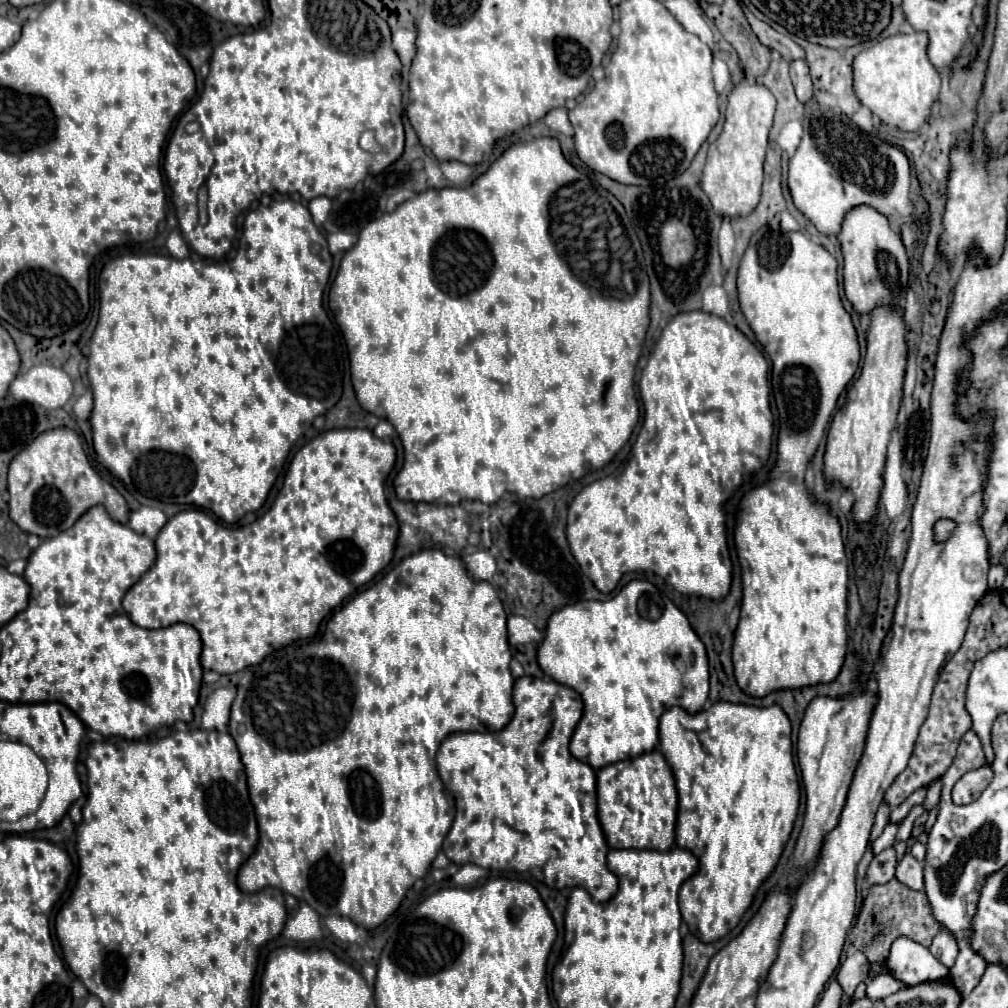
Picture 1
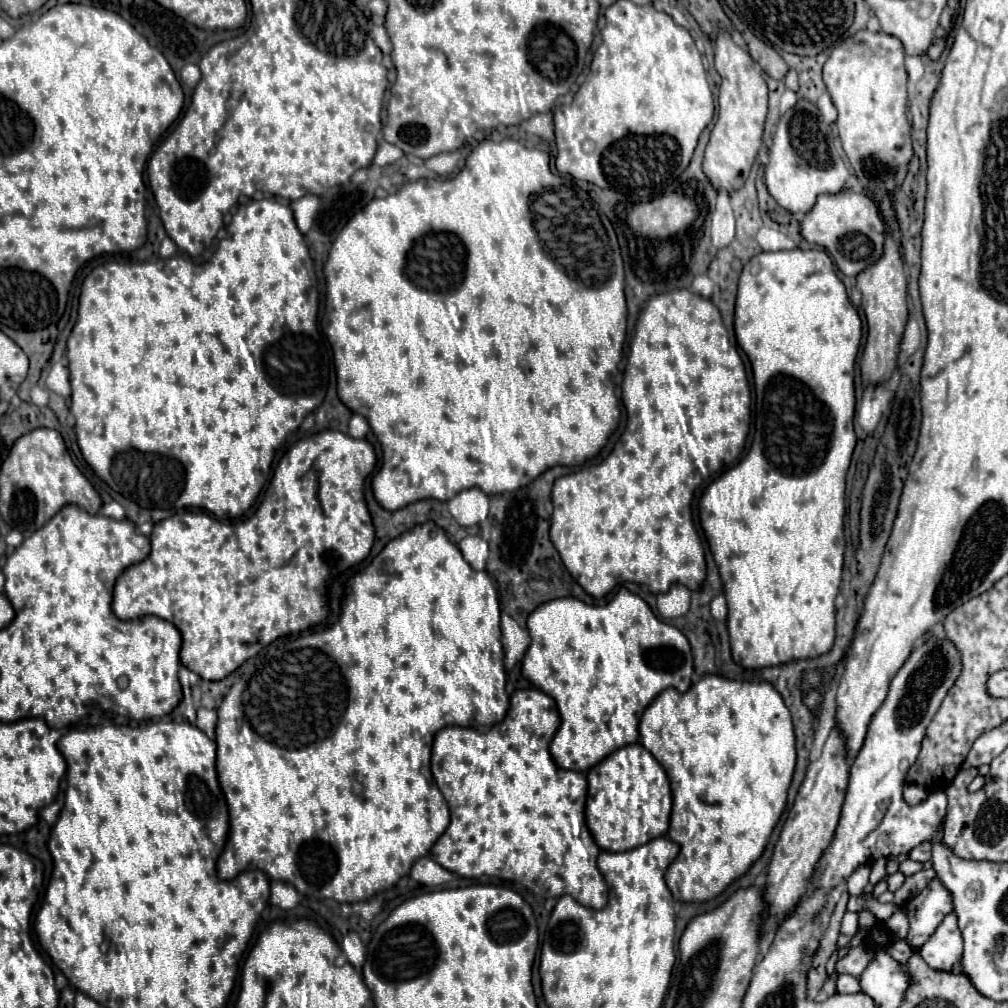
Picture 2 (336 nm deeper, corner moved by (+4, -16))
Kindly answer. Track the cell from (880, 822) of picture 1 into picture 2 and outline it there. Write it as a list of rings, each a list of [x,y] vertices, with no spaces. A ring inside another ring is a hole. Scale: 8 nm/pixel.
[[[839,976],[837,978],[837,992],[839,994],[855,994],[855,992],[859,992],[861,988],[859,988],[859,980],[857,978],[853,978],[853,976]]]

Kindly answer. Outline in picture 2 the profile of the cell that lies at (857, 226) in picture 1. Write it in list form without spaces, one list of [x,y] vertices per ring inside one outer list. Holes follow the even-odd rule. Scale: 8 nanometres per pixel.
[[[855,176],[847,181],[845,192],[821,194],[817,198],[815,206],[801,220],[801,234],[807,242],[825,248],[835,266],[851,278],[873,266],[883,256],[885,222],[879,214],[877,204],[863,192],[860,181]]]

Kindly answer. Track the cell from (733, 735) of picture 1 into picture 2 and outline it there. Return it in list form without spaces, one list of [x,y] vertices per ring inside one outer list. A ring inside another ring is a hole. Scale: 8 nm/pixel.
[[[703,676],[697,684],[693,684],[685,694],[677,692],[675,688],[667,688],[663,690],[653,704],[645,710],[641,724],[639,724],[639,734],[641,734],[641,744],[655,756],[655,760],[665,768],[667,778],[671,782],[671,792],[673,792],[673,812],[671,812],[671,826],[667,836],[679,844],[681,852],[679,856],[671,862],[671,866],[665,872],[665,882],[673,894],[675,900],[679,902],[703,902],[717,898],[735,878],[743,876],[753,862],[761,856],[761,852],[765,850],[765,844],[775,828],[775,824],[779,822],[785,804],[787,804],[787,790],[791,786],[793,780],[793,772],[795,772],[795,734],[793,734],[793,724],[791,724],[791,714],[781,698],[781,694],[769,684],[769,682],[735,682],[735,680],[727,680],[721,676]]]

